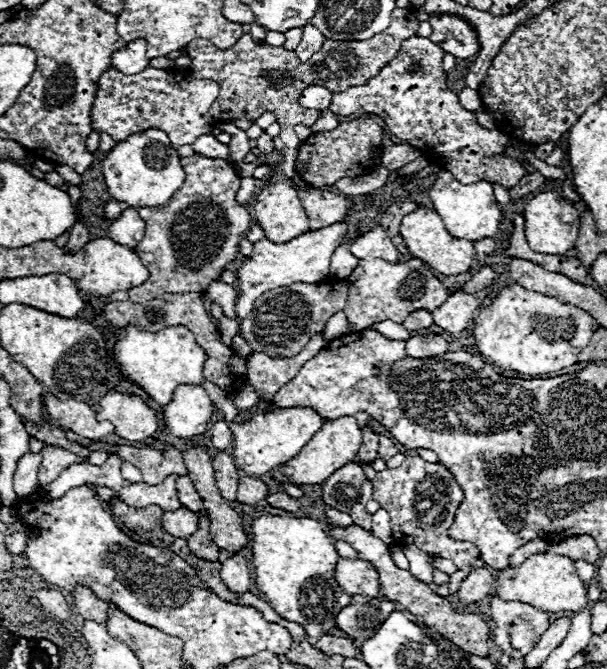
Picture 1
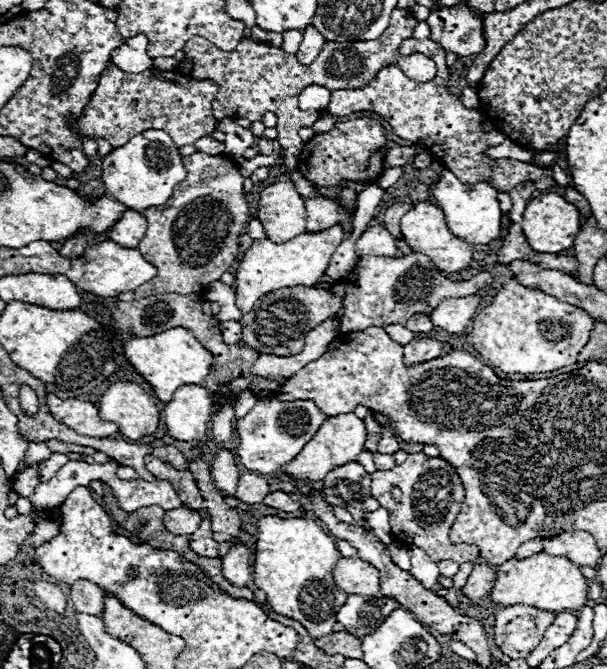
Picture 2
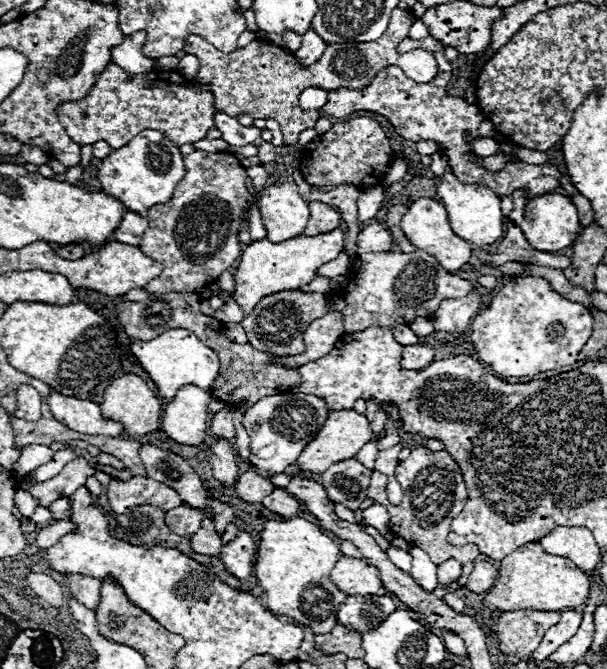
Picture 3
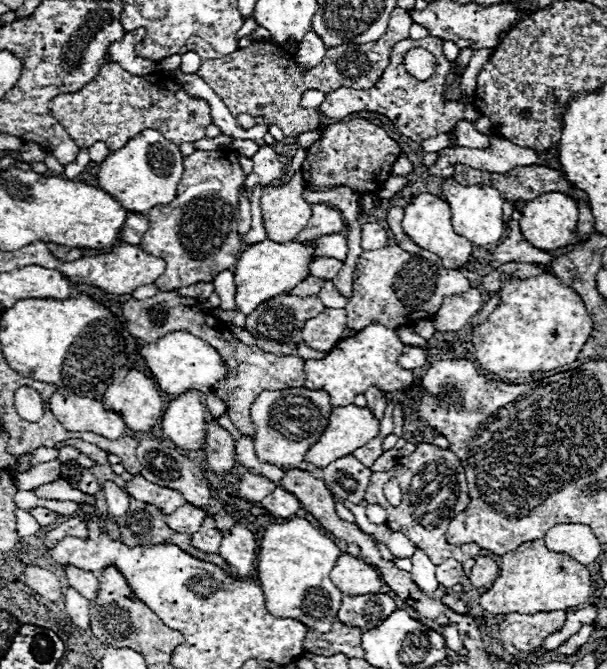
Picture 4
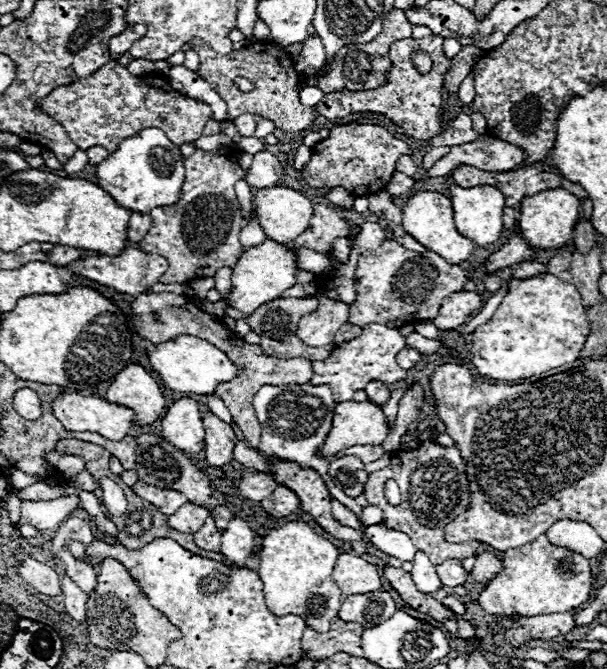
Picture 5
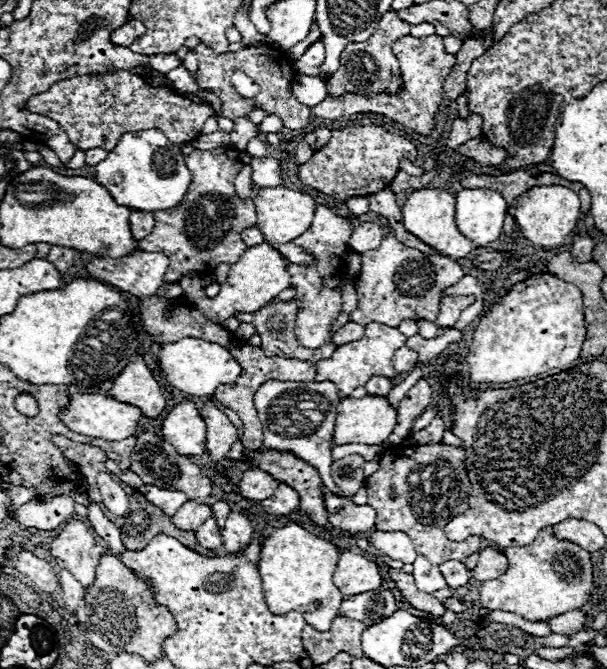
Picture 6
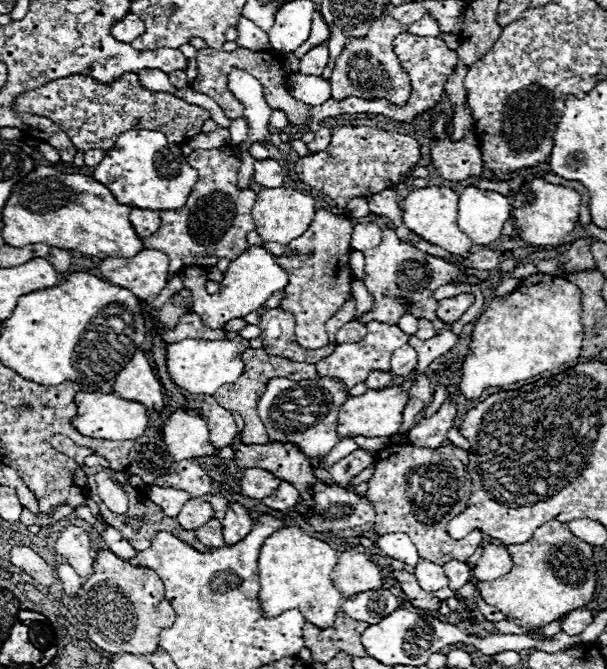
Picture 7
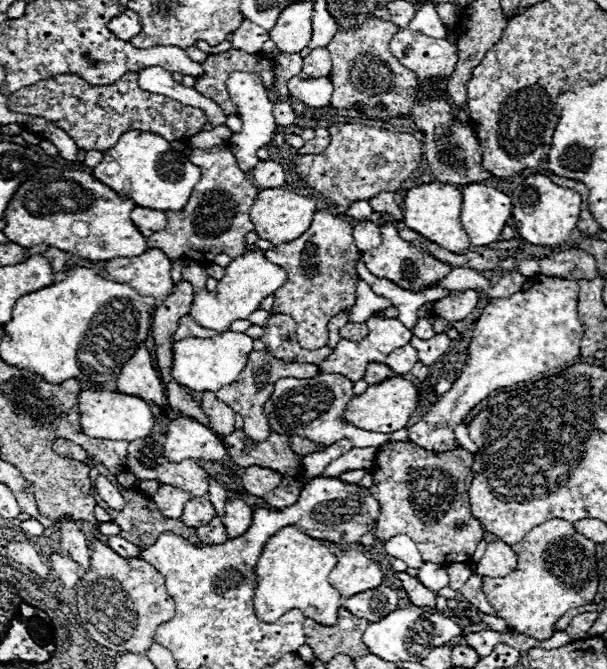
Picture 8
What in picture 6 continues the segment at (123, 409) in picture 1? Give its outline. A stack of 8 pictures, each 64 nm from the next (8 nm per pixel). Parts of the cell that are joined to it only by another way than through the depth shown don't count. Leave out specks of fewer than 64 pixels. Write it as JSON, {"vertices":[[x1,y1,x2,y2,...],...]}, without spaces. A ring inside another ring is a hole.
{"vertices":[[140,356,120,372,108,396,140,408,146,418,158,418,166,406,160,384,154,380,152,372]]}

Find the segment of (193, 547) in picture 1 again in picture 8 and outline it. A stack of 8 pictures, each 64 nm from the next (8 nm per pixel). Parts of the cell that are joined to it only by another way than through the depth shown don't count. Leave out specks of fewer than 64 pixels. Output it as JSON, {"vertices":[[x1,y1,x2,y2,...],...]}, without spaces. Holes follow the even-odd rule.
{"vertices":[[216,516,214,520,210,520,208,524,196,528,196,534,200,538,202,544,222,544,226,538,226,528,222,524,222,520]]}

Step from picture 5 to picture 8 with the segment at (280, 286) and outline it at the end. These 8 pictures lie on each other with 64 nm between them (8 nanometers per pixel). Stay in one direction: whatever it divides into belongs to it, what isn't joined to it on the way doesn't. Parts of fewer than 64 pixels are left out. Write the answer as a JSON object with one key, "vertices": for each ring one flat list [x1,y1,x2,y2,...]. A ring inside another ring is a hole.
{"vertices":[[248,250,246,254,234,258,228,264,228,270,224,274,224,278,218,282,216,292,208,292,204,286,204,266,196,264,196,262,186,262,182,268,182,280,188,280,194,288,194,302,190,308,190,316,204,328,216,330,216,332,224,332,228,328,230,322,242,318,246,320,254,310,260,308,260,302,274,294,276,288,284,286,286,282,286,272,272,264,262,250]]}

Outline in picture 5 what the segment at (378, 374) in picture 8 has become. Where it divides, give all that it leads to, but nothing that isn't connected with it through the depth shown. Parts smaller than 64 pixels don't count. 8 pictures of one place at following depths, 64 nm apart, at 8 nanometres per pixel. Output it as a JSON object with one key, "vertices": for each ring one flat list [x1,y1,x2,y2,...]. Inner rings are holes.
{"vertices":[[378,380,370,382,370,384,364,388,364,392,368,394,368,400,370,400,372,404,380,406,380,408,386,404,386,400,388,400,388,396,390,396,390,390,388,390,384,384,380,384]]}

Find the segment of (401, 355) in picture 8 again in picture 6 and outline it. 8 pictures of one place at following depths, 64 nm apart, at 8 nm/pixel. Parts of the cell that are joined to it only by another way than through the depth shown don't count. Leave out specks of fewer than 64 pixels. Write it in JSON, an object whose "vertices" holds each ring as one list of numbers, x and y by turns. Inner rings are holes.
{"vertices":[[408,346,396,350,396,354,392,358,392,364,398,372,410,372,416,362,418,362,418,354,414,350,410,350]]}

